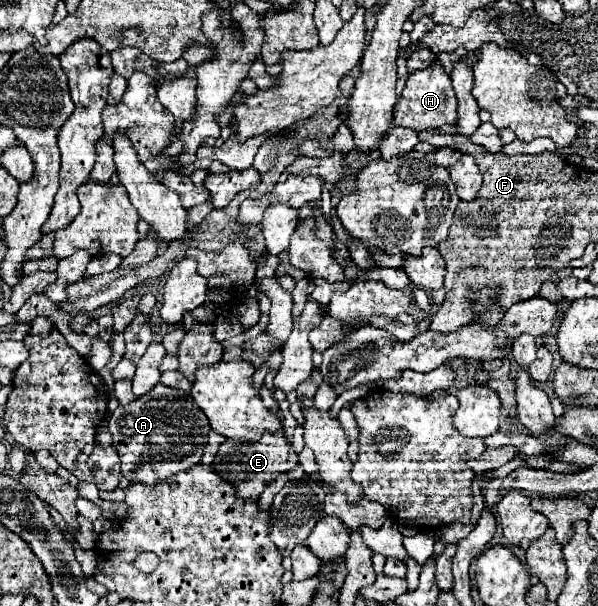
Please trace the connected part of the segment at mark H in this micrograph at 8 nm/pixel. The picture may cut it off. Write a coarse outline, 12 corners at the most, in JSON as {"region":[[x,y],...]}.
{"region":[[438,61],[410,73],[394,123],[416,133],[456,123]]}

